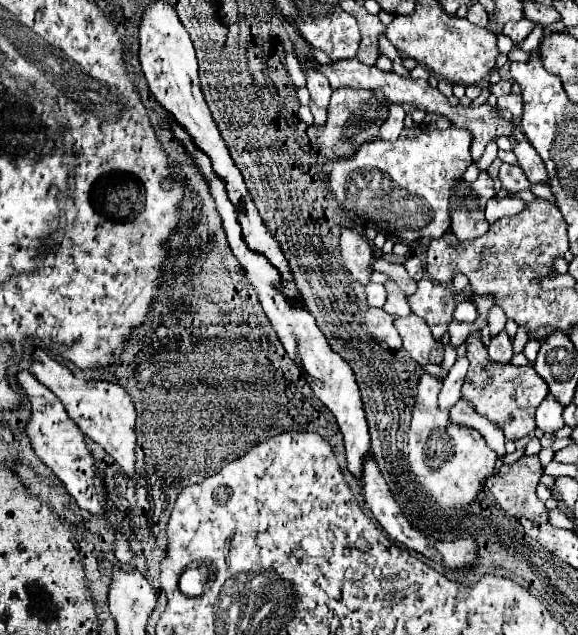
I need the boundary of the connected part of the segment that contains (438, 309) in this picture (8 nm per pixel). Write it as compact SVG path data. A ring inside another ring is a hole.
M421 279L417 283L417 291L407 297L413 313L423 317L431 327L431 333L437 341L441 341L443 333L449 329L453 297L447 295L447 285L433 283L431 279Z

